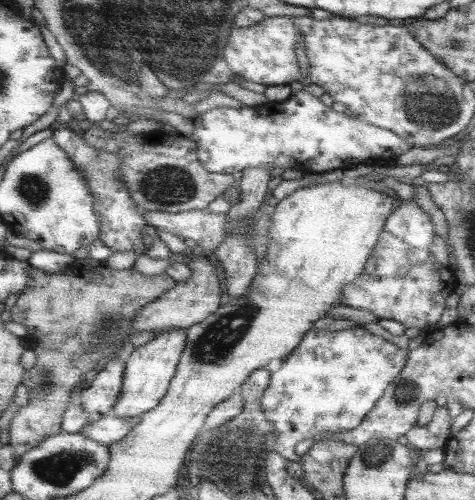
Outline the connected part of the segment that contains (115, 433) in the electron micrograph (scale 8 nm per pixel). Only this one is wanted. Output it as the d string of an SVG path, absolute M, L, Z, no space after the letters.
M104 417L100 421L92 421L84 427L84 431L80 431L80 435L98 441L104 447L112 447L114 443L122 441L124 437L130 435L130 431L134 429L134 425L126 419L118 419L118 417Z

